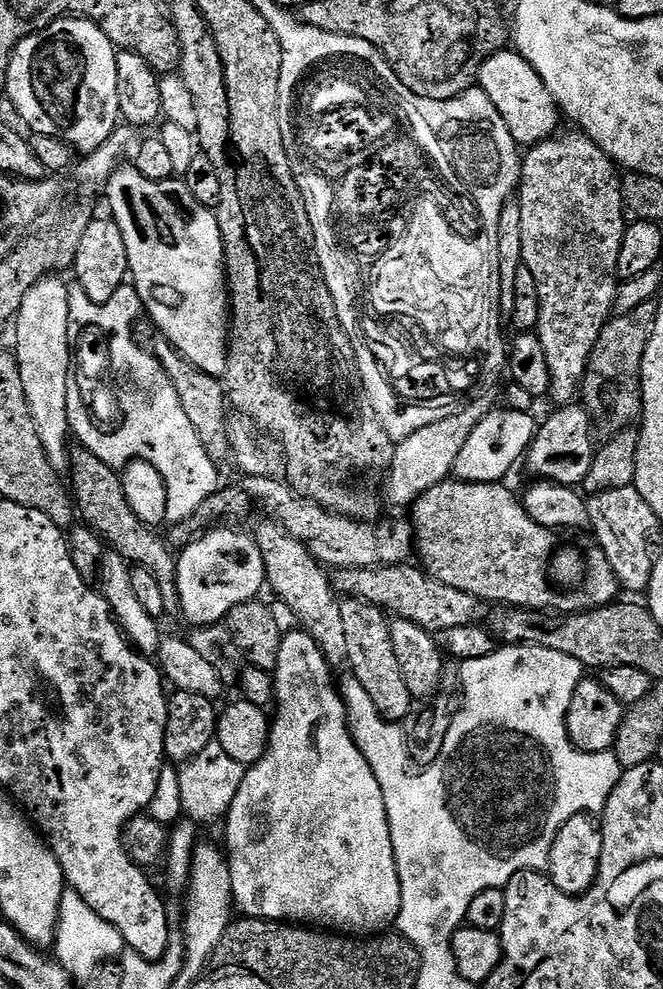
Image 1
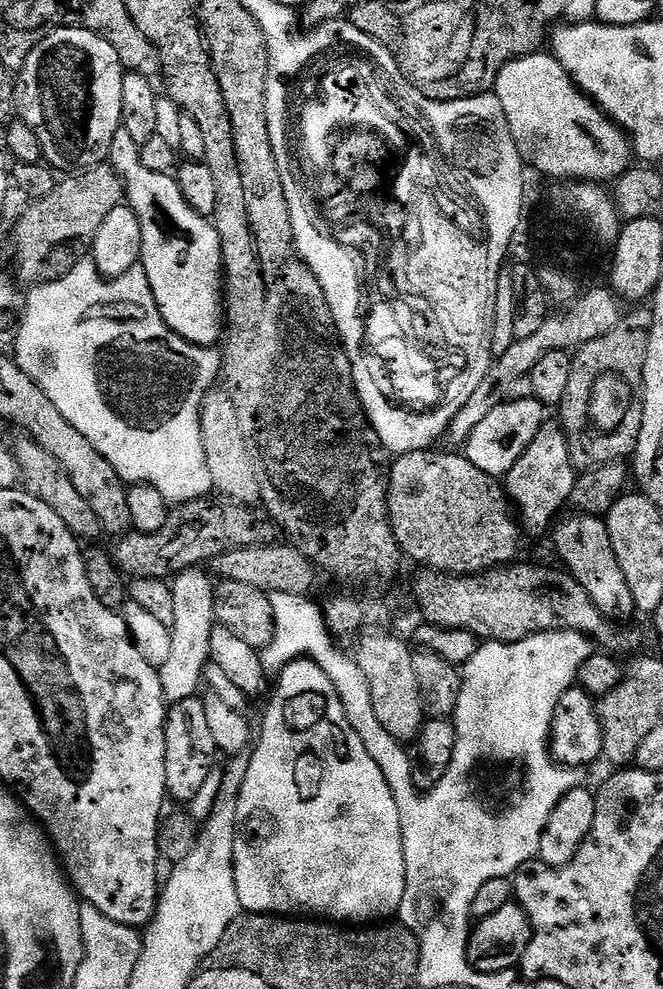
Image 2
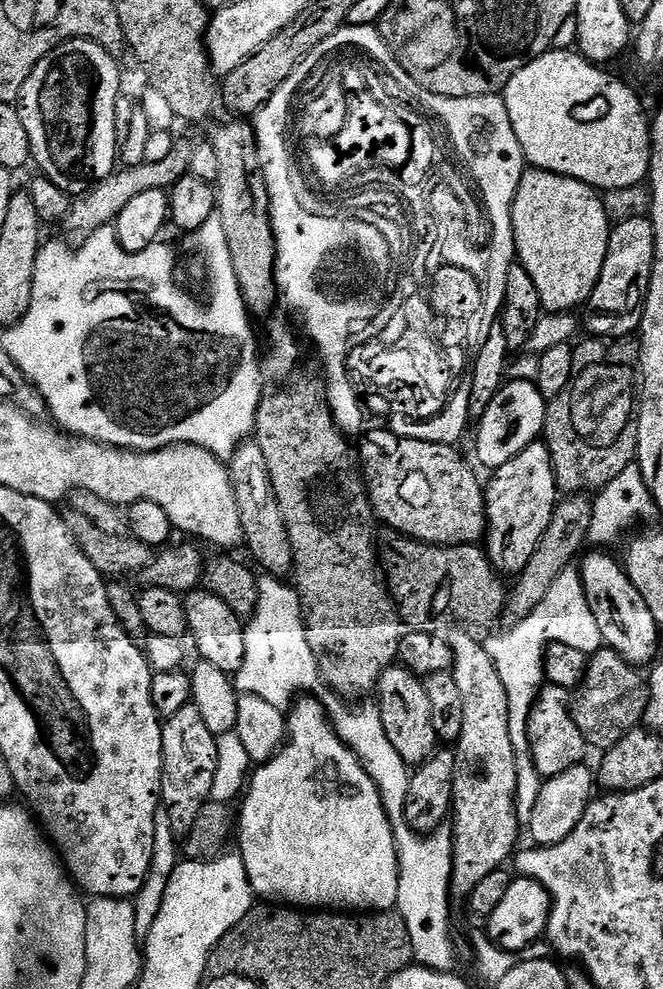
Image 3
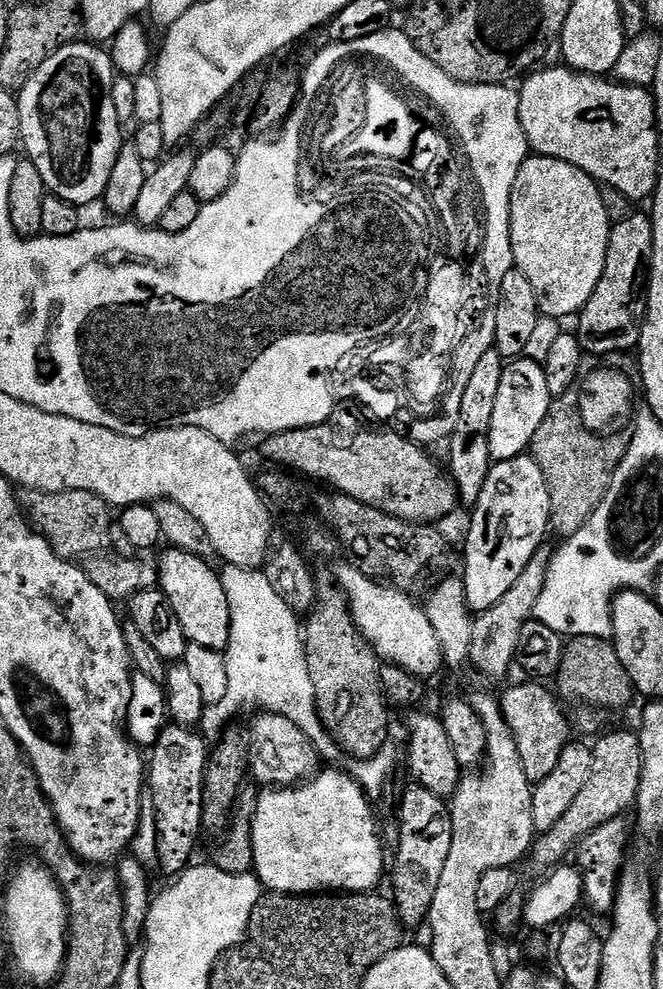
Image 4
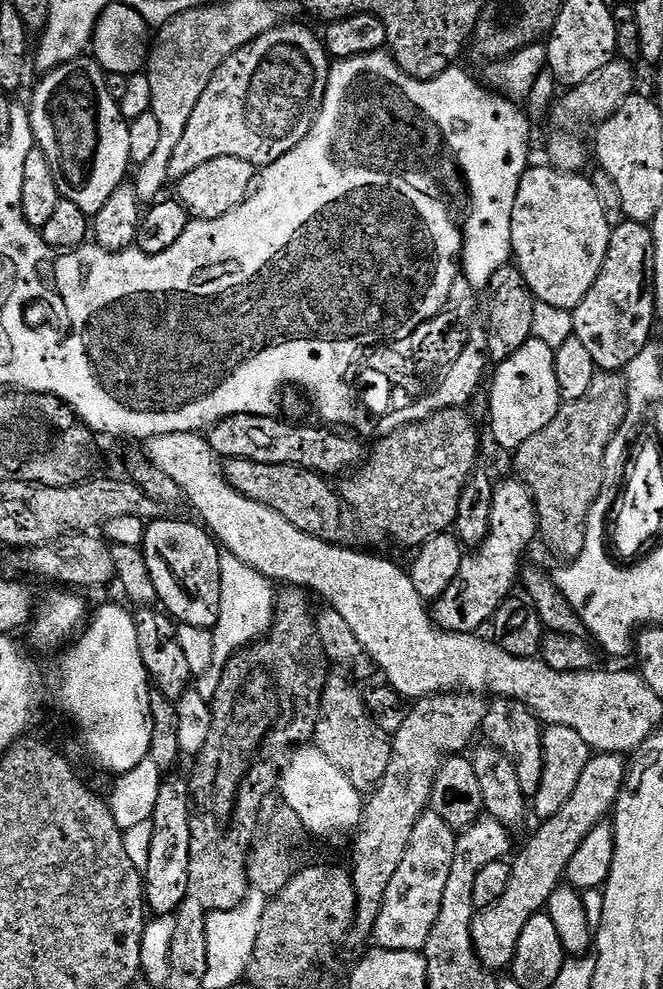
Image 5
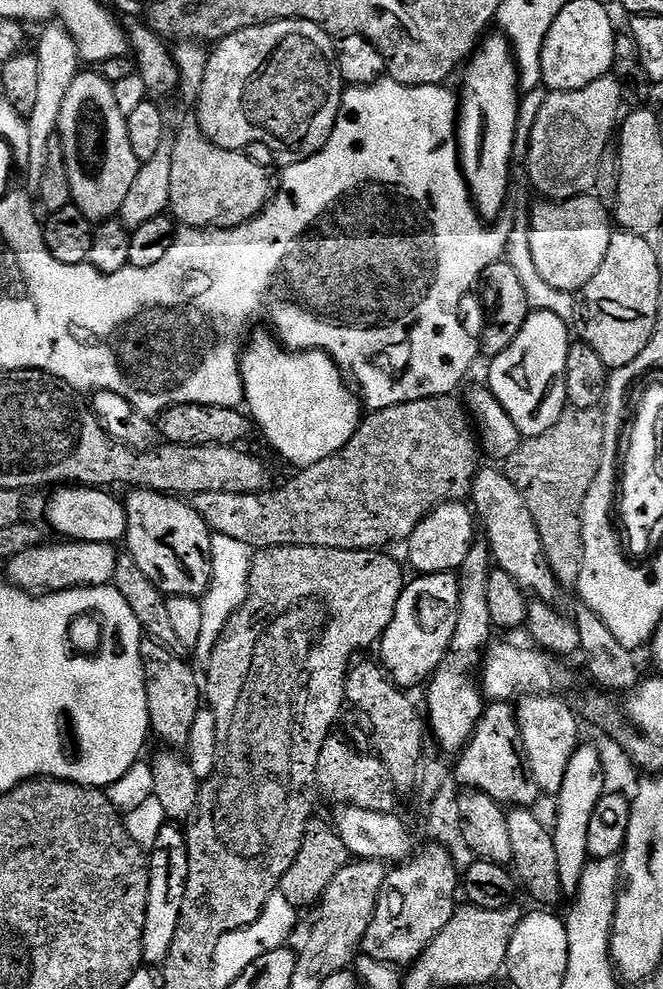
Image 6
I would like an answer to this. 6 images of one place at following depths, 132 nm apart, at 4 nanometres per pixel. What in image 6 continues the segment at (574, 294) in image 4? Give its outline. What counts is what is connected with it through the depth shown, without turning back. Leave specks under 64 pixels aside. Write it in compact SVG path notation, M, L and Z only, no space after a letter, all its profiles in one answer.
M592 194L539 203L528 214L529 244L536 270L552 288L579 293L594 278L609 249L614 231L611 215Z

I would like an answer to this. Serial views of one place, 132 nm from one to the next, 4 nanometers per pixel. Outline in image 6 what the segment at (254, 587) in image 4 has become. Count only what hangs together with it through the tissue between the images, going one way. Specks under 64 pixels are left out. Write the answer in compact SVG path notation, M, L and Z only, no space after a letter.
M212 537L212 581L208 593L200 600L202 606L202 635L198 638L198 646L194 649L194 668L197 673L207 673L210 658L226 622L246 602L248 579L254 550L246 546L246 542L238 542L238 538Z

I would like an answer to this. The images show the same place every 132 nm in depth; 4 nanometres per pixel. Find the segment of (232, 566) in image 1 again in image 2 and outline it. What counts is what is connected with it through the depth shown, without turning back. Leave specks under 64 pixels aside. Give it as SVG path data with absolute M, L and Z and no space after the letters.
M204 570L179 573L171 581L174 594L174 622L170 625L172 630L170 659L158 670L162 678L164 698L169 705L182 702L201 691L199 688L202 688L204 667L210 663L210 634L216 624L214 610L216 589L213 577L207 571L206 573L200 571Z

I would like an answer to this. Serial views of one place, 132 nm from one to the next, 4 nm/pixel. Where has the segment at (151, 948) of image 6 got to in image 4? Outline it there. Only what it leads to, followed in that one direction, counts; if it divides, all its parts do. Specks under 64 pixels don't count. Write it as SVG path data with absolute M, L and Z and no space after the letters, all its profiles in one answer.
M169 723L160 732L159 738L150 749L150 763L146 768L146 788L154 802L156 825L158 826L158 854L155 863L160 864L168 878L175 878L193 863L196 843L202 837L204 826L204 779L210 759L210 744L199 731L186 728L183 724Z

